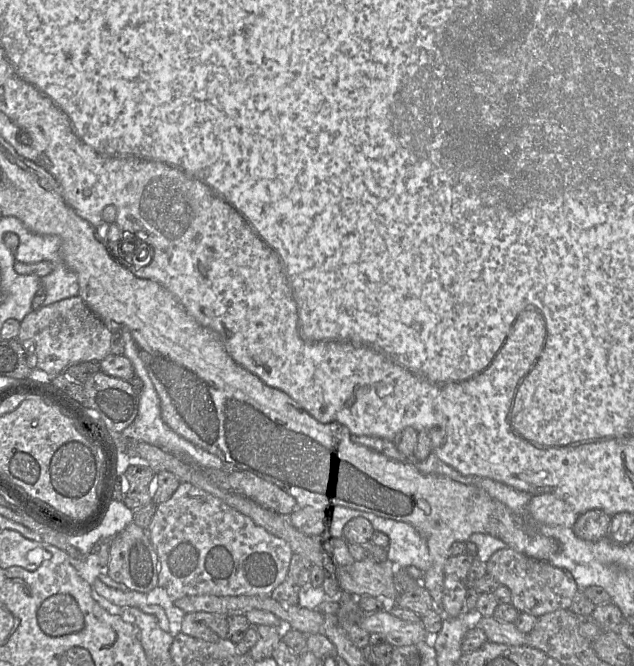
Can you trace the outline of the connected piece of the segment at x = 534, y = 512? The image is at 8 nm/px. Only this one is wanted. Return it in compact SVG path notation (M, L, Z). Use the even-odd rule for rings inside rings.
M551 493L533 495L528 512L537 523L571 528L579 516L560 497Z

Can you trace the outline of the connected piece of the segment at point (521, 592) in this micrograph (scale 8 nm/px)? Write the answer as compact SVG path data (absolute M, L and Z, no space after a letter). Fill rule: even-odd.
M510 547L496 551L487 561L487 573L511 591L511 604L520 612L539 618L559 610L569 609L577 593L577 585L572 574L549 564L526 556Z

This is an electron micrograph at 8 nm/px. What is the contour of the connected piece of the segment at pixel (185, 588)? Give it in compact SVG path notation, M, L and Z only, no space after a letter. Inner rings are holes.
M180 482L172 496L156 506L147 535L158 558L157 585L165 589L172 601L195 595L269 596L286 580L293 554L286 541L269 533L222 500L187 482Z

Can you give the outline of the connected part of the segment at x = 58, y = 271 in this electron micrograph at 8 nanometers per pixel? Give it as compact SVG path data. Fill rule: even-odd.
M63 260L54 264L50 274L41 278L41 286L46 291L43 306L77 296L79 293L77 275L65 265Z

